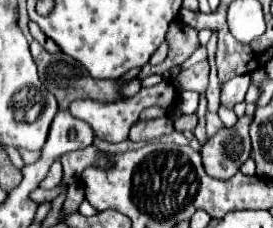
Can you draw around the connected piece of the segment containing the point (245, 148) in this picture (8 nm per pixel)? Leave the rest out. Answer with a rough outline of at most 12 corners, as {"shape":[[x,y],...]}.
{"shape":[[243,116],[201,148],[209,176],[231,178],[251,156]]}

